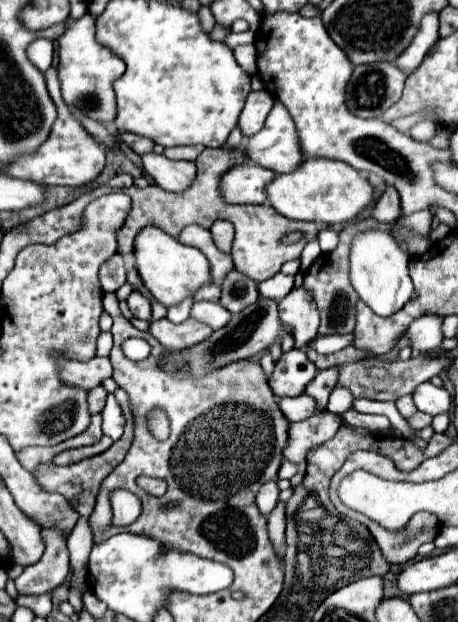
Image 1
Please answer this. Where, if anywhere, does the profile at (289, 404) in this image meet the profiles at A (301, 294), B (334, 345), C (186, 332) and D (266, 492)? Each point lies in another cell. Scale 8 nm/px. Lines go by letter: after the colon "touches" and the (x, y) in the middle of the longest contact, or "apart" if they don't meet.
A: apart
B: apart
C: apart
D: apart

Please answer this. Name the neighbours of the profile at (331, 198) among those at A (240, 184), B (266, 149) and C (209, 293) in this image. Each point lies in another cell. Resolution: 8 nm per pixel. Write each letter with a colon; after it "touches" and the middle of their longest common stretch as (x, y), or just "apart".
A: touches (265, 188)
B: touches (291, 171)
C: apart

